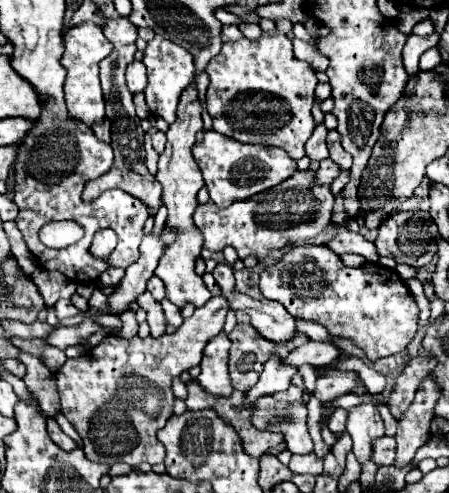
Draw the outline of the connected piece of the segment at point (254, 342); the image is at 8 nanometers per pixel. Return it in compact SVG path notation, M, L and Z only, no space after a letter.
M236 324L228 338L232 340L230 380L234 390L240 392L248 392L258 382L258 376L272 354L284 358L288 352L292 352L300 344L306 344L308 340L304 334L300 334L290 344L272 344L268 340L262 340L262 336L258 336L258 332L252 328L252 324Z

